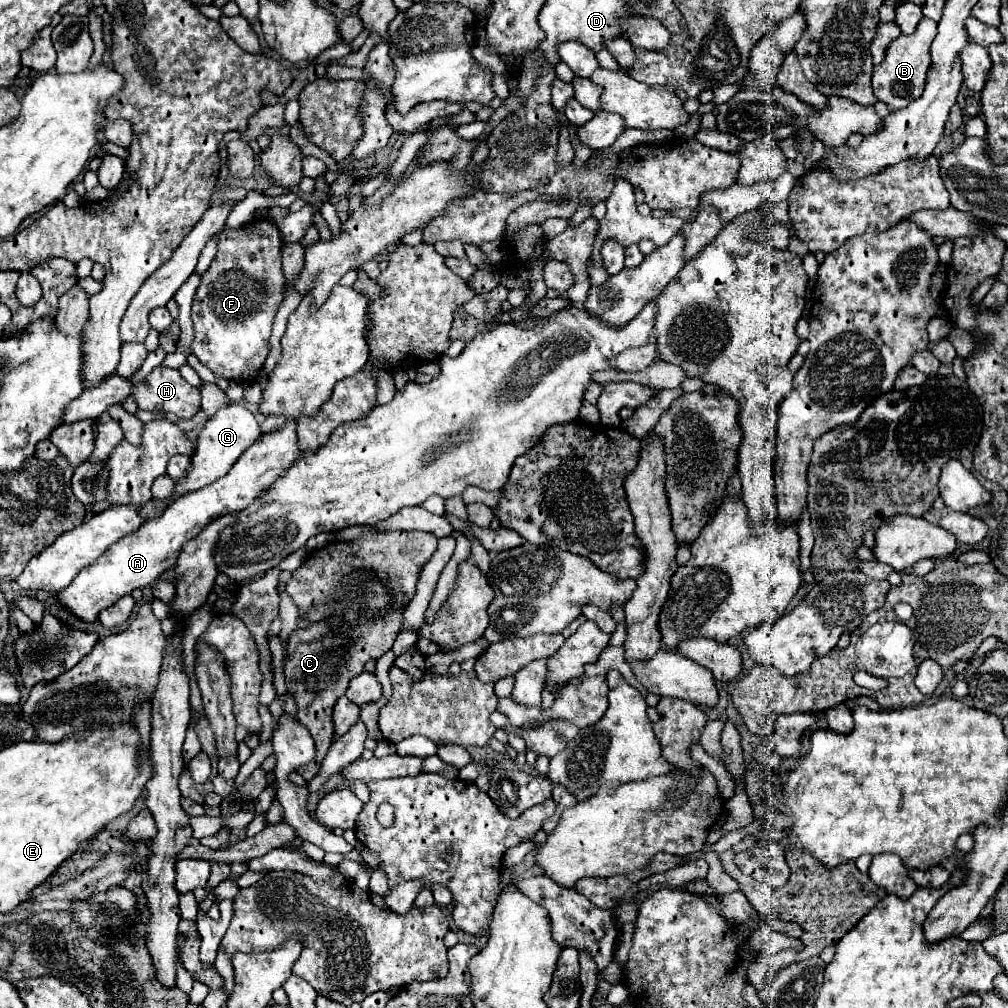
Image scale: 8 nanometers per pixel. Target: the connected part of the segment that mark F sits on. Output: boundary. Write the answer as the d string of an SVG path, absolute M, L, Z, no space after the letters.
M255 220L255 222L249 222L249 224L245 224L245 226L237 228L237 230L223 230L221 236L219 236L219 250L217 250L217 254L215 254L209 270L201 276L201 284L197 288L193 310L191 310L191 318L193 318L193 326L195 326L195 340L191 344L191 352L201 360L203 366L207 366L213 374L217 374L221 378L227 378L227 380L253 380L257 376L259 368L263 368L263 362L267 360L273 318L277 314L277 308L283 302L283 292L285 292L285 276L281 272L281 246L283 246L281 234L279 234L277 226L273 222L269 222L269 220Z

